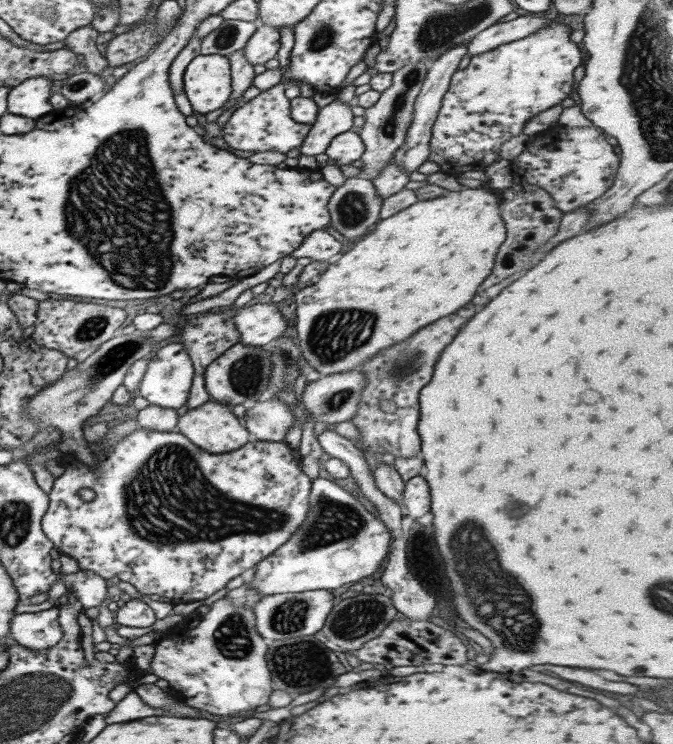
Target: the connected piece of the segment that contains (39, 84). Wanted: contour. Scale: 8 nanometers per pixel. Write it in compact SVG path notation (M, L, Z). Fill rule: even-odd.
M46 77L30 78L19 86L10 89L7 108L10 114L37 119L52 110L50 92L52 81Z

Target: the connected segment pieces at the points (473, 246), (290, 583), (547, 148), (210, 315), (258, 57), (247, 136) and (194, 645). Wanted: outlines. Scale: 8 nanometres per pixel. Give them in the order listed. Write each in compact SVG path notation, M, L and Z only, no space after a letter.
M482 187L464 188L460 191L448 190L448 194L434 198L434 200L420 200L412 204L408 208L398 213L382 219L373 231L369 231L364 238L357 242L351 250L344 250L340 259L329 264L326 271L322 274L320 280L312 286L301 289L295 294L294 311L296 312L296 332L298 332L296 346L300 347L302 357L309 364L309 369L320 372L323 376L328 374L340 374L340 372L350 372L362 366L362 362L372 360L380 350L390 348L392 344L404 342L406 338L410 338L414 332L418 332L420 328L456 312L458 308L462 308L464 304L468 304L478 286L486 280L486 276L490 276L492 268L494 268L494 260L496 260L496 252L500 245L505 241L507 228L501 216L501 204L494 192Z
M318 477L312 481L312 491L311 496L309 497L308 513L309 514L306 521L302 523L302 526L300 526L300 528L298 528L292 536L290 536L290 540L286 540L286 542L280 546L279 550L276 550L273 554L270 554L270 556L264 558L264 560L260 561L254 567L253 578L250 579L250 581L252 581L250 588L254 588L260 596L306 592L308 590L337 590L344 586L344 584L351 585L358 582L358 580L362 580L362 578L366 578L374 574L380 567L381 562L386 560L387 553L390 548L390 541L392 541L392 534L390 534L390 530L384 526L384 523L379 520L377 515L375 516L372 512L369 512L364 506L362 506L359 502L359 495L348 493L343 487L340 487L333 481Z
M556 124L530 140L529 150L512 160L511 170L517 179L548 191L556 208L566 213L602 196L613 185L620 160L600 128L566 128Z
M231 307L208 311L203 316L188 318L188 320L185 320L185 325L180 326L180 330L178 330L180 343L188 351L195 370L190 396L188 396L186 402L188 410L198 408L198 406L202 406L212 399L205 387L204 373L206 372L206 367L213 360L216 360L221 354L224 354L225 350L239 342L240 334L238 334L236 324L234 324L234 315L236 315L236 311Z
M261 25L252 34L244 48L246 58L248 58L252 65L266 64L268 60L275 58L279 52L281 48L280 40L281 33L279 29L274 26Z
M284 82L259 92L254 98L237 108L230 116L221 134L226 144L244 152L274 151L288 153L302 145L304 137L311 132L310 124L296 122L290 114L291 101L284 95Z
M224 596L224 598L220 598L219 600L213 602L210 610L201 619L202 621L198 624L198 626L190 628L187 624L187 621L190 620L190 615L185 616L184 621L180 626L172 628L167 634L162 634L160 642L154 643L155 652L150 663L151 673L156 674L156 676L162 678L162 680L169 682L170 692L175 700L181 701L183 704L186 704L192 708L206 710L206 712L209 712L210 714L217 714L225 719L232 720L232 722L245 717L253 717L258 706L264 706L264 704L268 703L268 700L270 700L270 694L272 694L274 689L271 679L272 675L270 675L270 669L268 668L266 662L266 653L268 652L269 641L262 638L256 630L256 616L254 616L253 608L246 606L244 604L244 600L235 601L227 596Z

